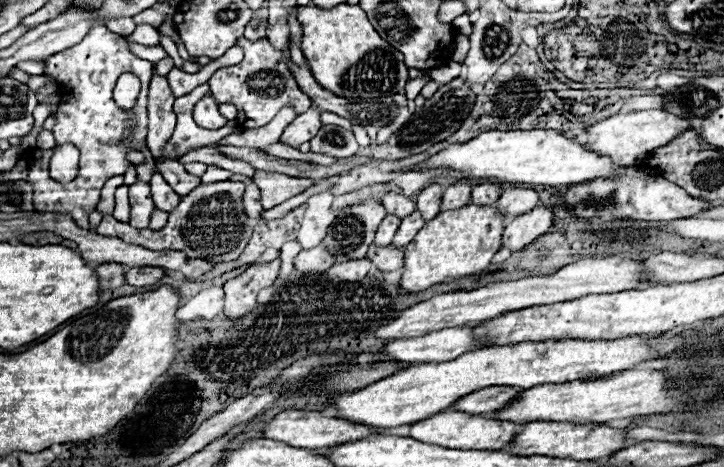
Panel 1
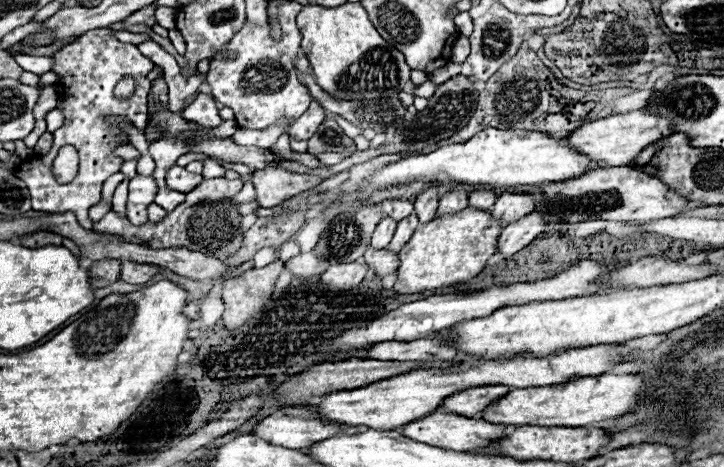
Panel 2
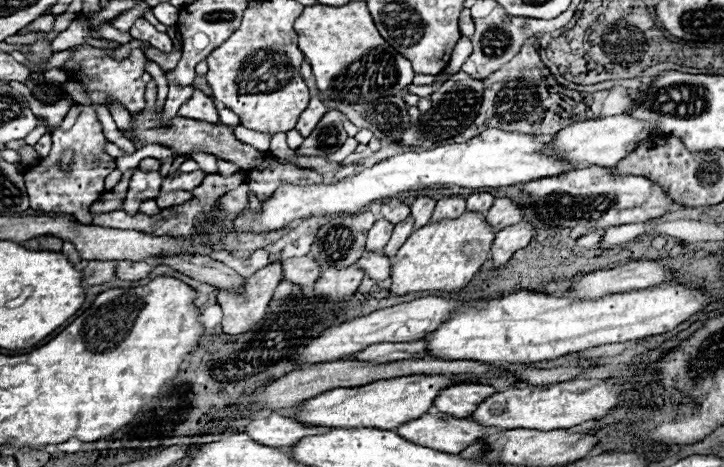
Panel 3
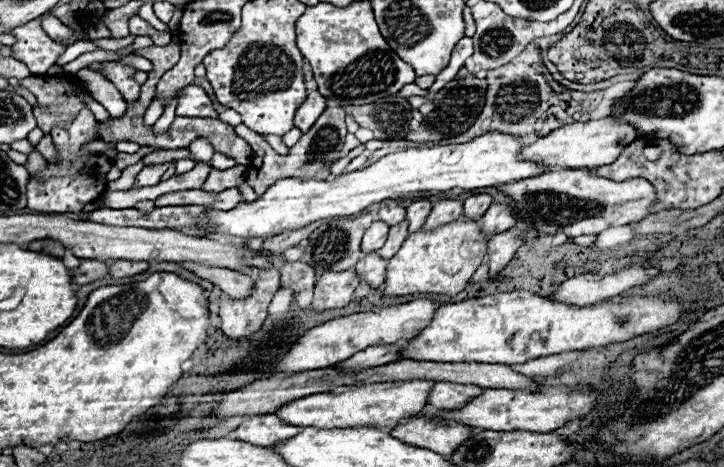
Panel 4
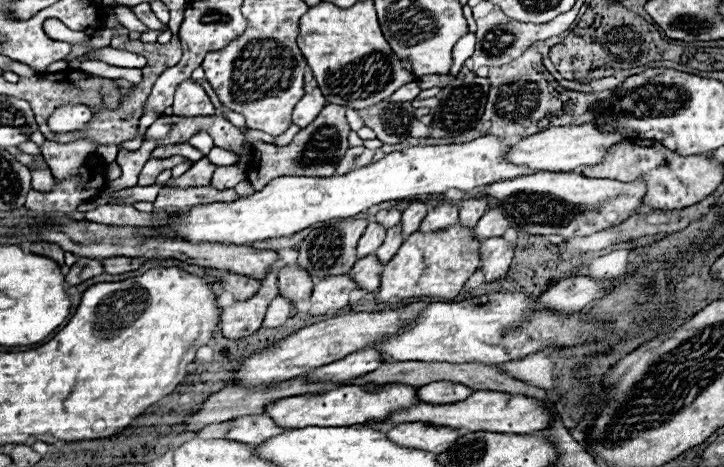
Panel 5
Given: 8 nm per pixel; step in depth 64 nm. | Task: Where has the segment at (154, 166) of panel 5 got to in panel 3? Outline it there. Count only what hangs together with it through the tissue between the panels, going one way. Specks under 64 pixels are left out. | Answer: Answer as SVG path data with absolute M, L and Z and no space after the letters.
M136 170L136 174L132 174L132 180L130 180L130 188L128 188L128 194L126 194L126 200L124 200L124 210L130 216L138 214L140 204L144 200L150 200L150 198L158 196L160 182L162 182L162 178L160 178L158 172Z

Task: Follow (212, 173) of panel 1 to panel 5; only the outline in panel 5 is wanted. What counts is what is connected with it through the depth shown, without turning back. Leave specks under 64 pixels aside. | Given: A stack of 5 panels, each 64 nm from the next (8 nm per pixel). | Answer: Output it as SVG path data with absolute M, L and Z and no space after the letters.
M198 132L196 136L192 136L192 140L190 140L190 144L194 146L194 148L198 148L204 156L208 156L208 152L212 150L212 138L206 134L206 132Z

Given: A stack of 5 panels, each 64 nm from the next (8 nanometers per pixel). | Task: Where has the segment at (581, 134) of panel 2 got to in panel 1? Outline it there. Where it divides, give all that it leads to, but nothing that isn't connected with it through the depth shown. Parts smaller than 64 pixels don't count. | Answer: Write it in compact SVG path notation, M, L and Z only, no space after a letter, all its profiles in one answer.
M638 110L638 112L626 112L626 114L614 114L592 128L586 130L586 144L594 152L600 152L602 156L612 156L616 164L634 166L638 160L644 160L648 152L662 148L670 144L674 138L678 138L682 132L690 130L690 120L670 114L666 110Z

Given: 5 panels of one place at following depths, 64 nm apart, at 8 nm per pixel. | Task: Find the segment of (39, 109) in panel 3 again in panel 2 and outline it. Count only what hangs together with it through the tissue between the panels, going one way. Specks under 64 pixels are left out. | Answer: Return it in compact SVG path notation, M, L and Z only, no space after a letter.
M55 108L46 114L47 131L53 133L64 123L64 115L59 108Z

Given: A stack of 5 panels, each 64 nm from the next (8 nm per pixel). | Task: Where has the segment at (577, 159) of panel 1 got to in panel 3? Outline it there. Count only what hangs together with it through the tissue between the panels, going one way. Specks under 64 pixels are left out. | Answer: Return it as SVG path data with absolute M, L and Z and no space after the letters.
M486 128L482 134L470 138L464 144L448 144L438 146L432 150L422 152L406 152L382 160L380 164L346 178L338 184L312 184L312 186L294 186L284 184L280 186L270 200L262 204L262 212L254 214L252 210L244 210L234 220L236 232L270 232L284 226L296 226L298 222L310 216L326 216L338 212L358 212L372 200L394 196L406 190L420 190L420 188L502 188L502 186L516 186L526 184L540 178L560 176L564 172L576 170L574 164L566 162L560 156L544 154L548 148L546 142L538 142L534 134L522 132L504 132L498 128Z

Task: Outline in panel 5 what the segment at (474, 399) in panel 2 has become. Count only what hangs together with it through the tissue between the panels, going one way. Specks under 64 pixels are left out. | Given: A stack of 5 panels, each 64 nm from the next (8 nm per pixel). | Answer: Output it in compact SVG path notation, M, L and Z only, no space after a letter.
M430 382L422 386L418 392L420 400L428 404L456 404L472 394L474 394L472 388L454 382Z

